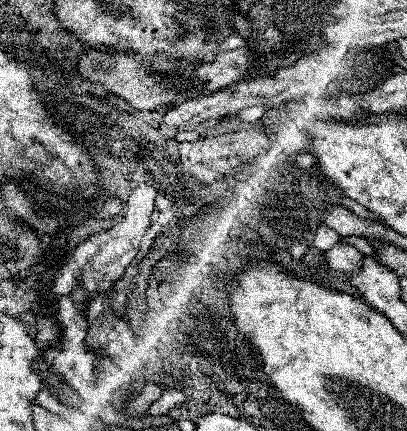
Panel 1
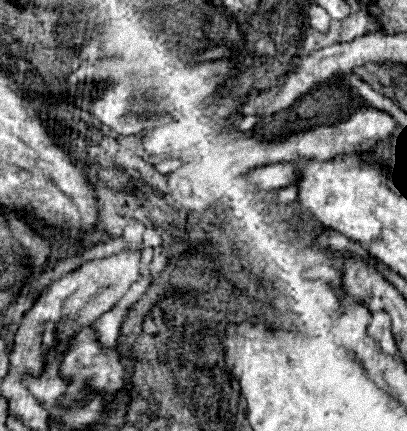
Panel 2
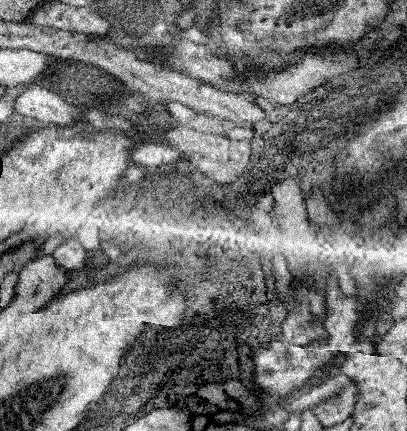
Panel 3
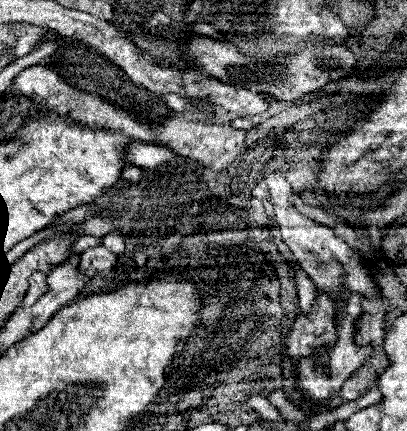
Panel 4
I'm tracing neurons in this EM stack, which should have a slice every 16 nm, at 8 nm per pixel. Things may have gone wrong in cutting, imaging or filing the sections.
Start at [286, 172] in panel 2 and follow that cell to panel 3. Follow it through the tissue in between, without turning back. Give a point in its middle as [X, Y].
[148, 155]

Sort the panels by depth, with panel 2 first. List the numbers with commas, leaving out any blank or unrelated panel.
2, 4, 1, 3

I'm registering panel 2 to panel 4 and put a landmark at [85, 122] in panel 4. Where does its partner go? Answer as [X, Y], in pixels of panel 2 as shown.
[328, 154]

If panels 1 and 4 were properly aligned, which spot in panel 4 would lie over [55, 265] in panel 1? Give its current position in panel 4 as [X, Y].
[366, 261]

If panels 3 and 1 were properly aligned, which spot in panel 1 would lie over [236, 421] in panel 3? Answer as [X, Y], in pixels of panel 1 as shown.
[152, 423]

